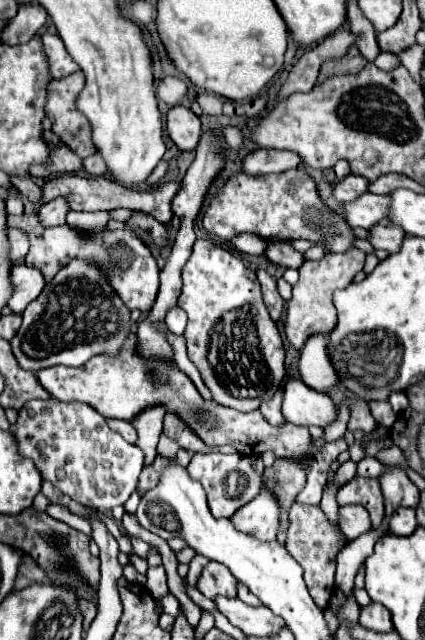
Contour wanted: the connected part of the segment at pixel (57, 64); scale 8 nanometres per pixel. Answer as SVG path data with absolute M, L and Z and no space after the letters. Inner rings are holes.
M46 33L46 35L42 35L42 41L44 41L44 51L48 55L48 61L50 61L50 75L54 79L80 71L80 67L74 63L74 59L64 49L64 43L58 35Z

